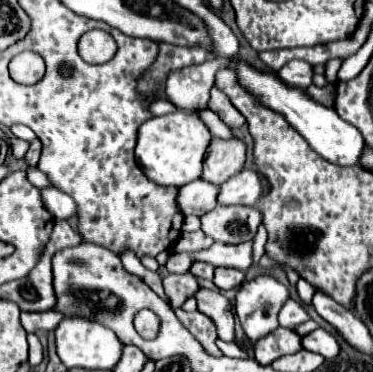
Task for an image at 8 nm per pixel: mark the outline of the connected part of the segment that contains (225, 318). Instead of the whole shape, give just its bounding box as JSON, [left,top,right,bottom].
[194,288,236,342]

